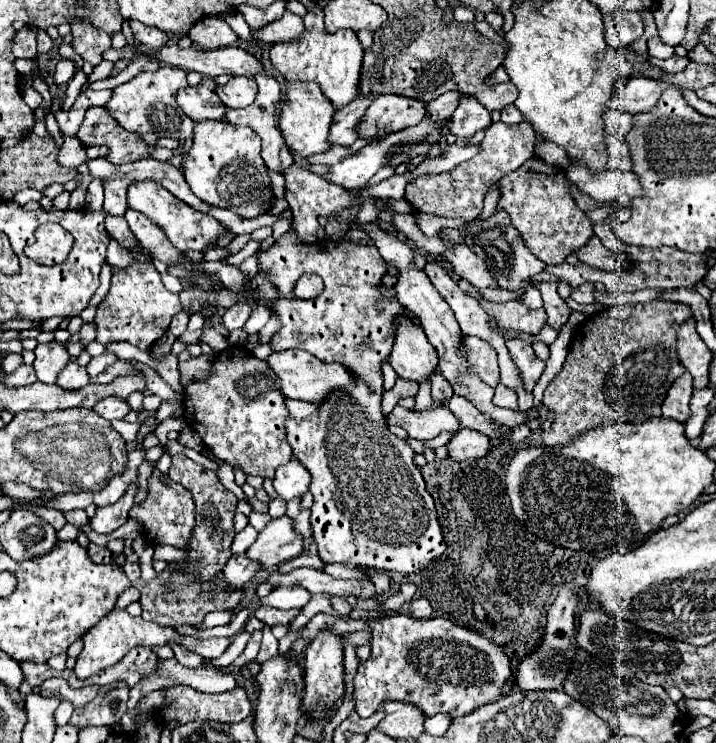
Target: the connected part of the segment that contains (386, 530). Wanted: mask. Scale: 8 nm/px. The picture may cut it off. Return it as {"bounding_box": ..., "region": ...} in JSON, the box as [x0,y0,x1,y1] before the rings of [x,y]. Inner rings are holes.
{"bounding_box":[258,230,446,574],"region":[[[288,230],[274,246],[270,246],[268,250],[258,250],[258,272],[264,272],[268,276],[268,280],[276,286],[278,290],[278,298],[272,304],[272,312],[276,312],[276,316],[280,318],[280,328],[274,332],[270,346],[274,352],[282,352],[282,350],[290,350],[290,348],[300,348],[310,352],[312,356],[316,356],[318,360],[324,362],[338,362],[344,364],[348,368],[352,368],[358,376],[356,376],[356,384],[352,384],[352,388],[344,388],[344,392],[334,392],[332,396],[328,396],[328,400],[322,400],[318,406],[318,412],[306,418],[296,420],[294,416],[288,416],[286,420],[286,432],[288,432],[288,442],[292,446],[294,456],[306,466],[306,470],[312,474],[312,482],[310,482],[310,492],[314,494],[314,504],[312,504],[312,516],[310,516],[310,524],[312,524],[312,532],[316,538],[316,546],[318,546],[318,556],[322,558],[322,562],[338,562],[338,564],[346,564],[346,566],[358,566],[358,568],[368,568],[368,570],[396,570],[402,574],[408,572],[416,572],[420,568],[424,568],[430,560],[438,558],[444,550],[446,544],[442,540],[442,530],[436,518],[436,508],[434,508],[434,500],[432,496],[426,492],[426,484],[424,478],[418,470],[418,466],[414,464],[414,450],[408,446],[406,440],[400,440],[398,436],[394,436],[388,430],[386,418],[382,414],[382,394],[384,394],[384,386],[382,386],[382,364],[388,360],[392,344],[394,344],[394,334],[396,334],[396,324],[400,316],[412,316],[402,304],[396,304],[396,294],[392,290],[380,290],[382,286],[382,276],[386,274],[386,264],[380,260],[380,254],[376,252],[376,246],[368,246],[362,242],[320,242],[320,244],[304,244],[302,240],[296,240],[296,236],[292,236],[292,230]],[[302,274],[318,274],[324,280],[324,292],[316,298],[310,300],[300,300],[294,296],[294,286],[298,282],[298,278]]]}

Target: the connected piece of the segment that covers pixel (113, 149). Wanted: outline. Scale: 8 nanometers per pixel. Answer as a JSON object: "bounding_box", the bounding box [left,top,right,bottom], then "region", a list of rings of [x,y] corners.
{"bounding_box":[78,106,152,164],"region":[[[104,106],[88,108],[86,118],[78,128],[78,140],[84,146],[108,146],[110,154],[106,160],[112,164],[128,164],[148,158],[152,148],[152,144],[144,142],[138,134],[120,128]]]}

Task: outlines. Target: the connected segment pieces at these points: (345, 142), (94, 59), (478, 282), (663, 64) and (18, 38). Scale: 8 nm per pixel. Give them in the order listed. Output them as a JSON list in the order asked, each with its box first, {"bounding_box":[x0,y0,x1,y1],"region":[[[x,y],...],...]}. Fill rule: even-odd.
[{"bounding_box":[328,94,376,146],"region":[[[372,94],[356,96],[344,108],[334,112],[332,128],[330,128],[330,134],[328,134],[328,142],[332,146],[350,146],[358,138],[356,136],[356,124],[364,116],[364,110],[370,106],[370,102],[374,98],[376,96],[372,96]]]},{"bounding_box":[72,20,110,64],"region":[[[72,20],[72,48],[82,60],[88,60],[92,64],[100,64],[100,54],[110,48],[110,36],[100,30],[92,28],[92,24],[86,24],[86,20]]]},{"bounding_box":[444,244,500,288],"region":[[[458,244],[454,250],[448,250],[444,254],[444,258],[452,264],[454,272],[468,280],[472,286],[476,288],[500,288],[496,284],[496,280],[492,280],[492,274],[488,272],[486,264],[482,258],[478,258],[472,250],[468,250],[468,246]]]},{"bounding_box":[652,54,688,74],"region":[[[672,54],[670,58],[666,58],[666,60],[652,60],[652,64],[654,66],[658,66],[658,68],[662,68],[666,74],[678,74],[678,72],[682,72],[686,66],[688,66],[688,58],[682,58],[682,56],[676,56],[676,54]]]},{"bounding_box":[12,26,36,58],"region":[[[24,26],[22,30],[16,32],[14,44],[12,44],[12,54],[16,58],[34,58],[36,56],[36,28]]]}]

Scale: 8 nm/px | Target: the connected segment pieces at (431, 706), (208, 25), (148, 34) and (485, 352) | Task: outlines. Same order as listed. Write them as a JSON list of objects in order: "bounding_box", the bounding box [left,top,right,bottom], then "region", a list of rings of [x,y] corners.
[{"bounding_box":[354,614,512,718],"region":[[[398,614],[374,620],[370,628],[372,654],[360,662],[354,676],[354,708],[362,718],[372,716],[380,702],[386,700],[416,704],[426,716],[438,712],[452,718],[464,716],[478,706],[498,700],[506,680],[512,676],[510,660],[500,646],[446,618],[416,620]]]},{"bounding_box":[190,18,238,50],"region":[[[204,18],[194,26],[194,36],[190,36],[196,46],[204,50],[214,50],[222,46],[232,46],[238,36],[234,36],[232,28],[220,18]]]},{"bounding_box":[130,20,168,50],"region":[[[136,20],[130,22],[130,28],[134,32],[134,38],[148,50],[156,50],[156,48],[162,48],[164,44],[168,44],[168,36],[158,30],[158,28],[152,28],[152,26],[144,26],[144,24],[138,24]]]},{"bounding_box":[462,336,500,388],"region":[[[466,336],[462,344],[462,352],[468,356],[472,372],[478,374],[488,386],[496,388],[500,384],[496,350],[486,340],[480,340],[476,336]]]}]

